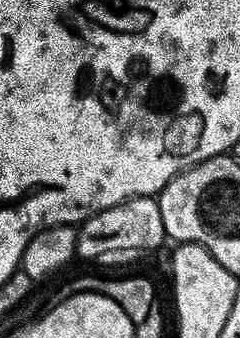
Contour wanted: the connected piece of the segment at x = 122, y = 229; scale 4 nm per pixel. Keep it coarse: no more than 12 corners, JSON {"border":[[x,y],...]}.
{"border":[[135,196],[78,225],[87,260],[147,252],[167,236],[155,196]]}

